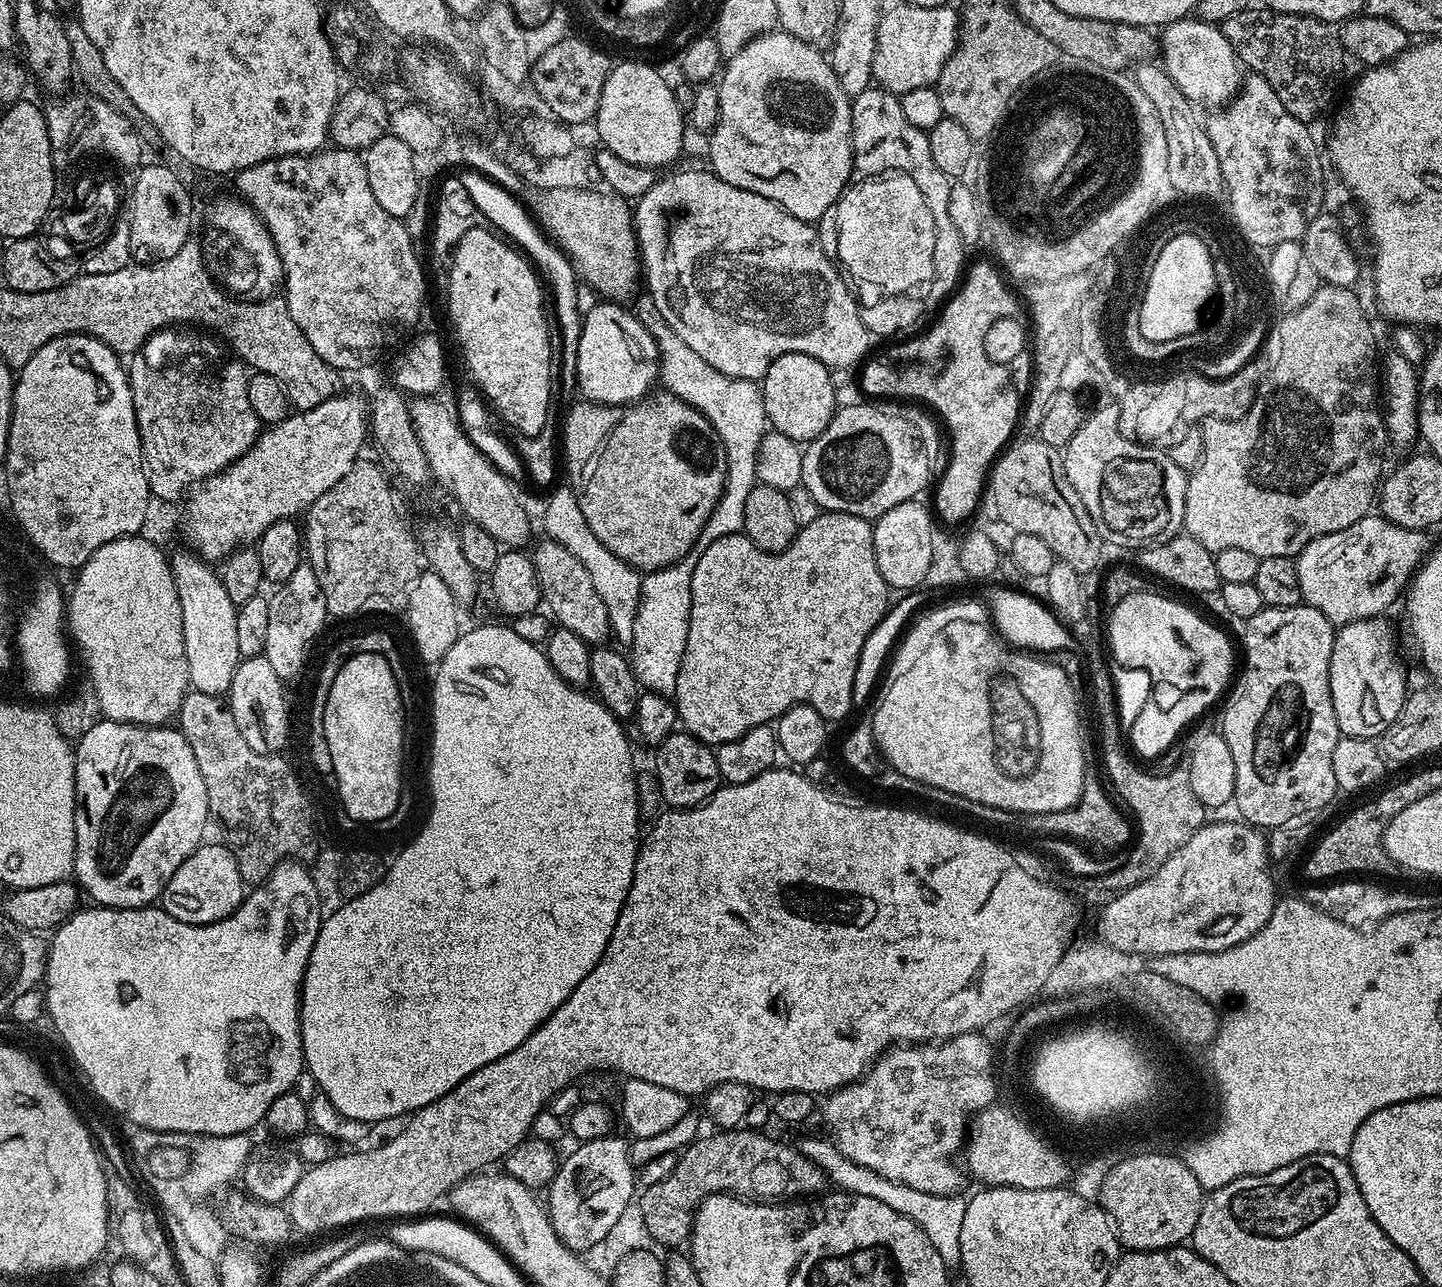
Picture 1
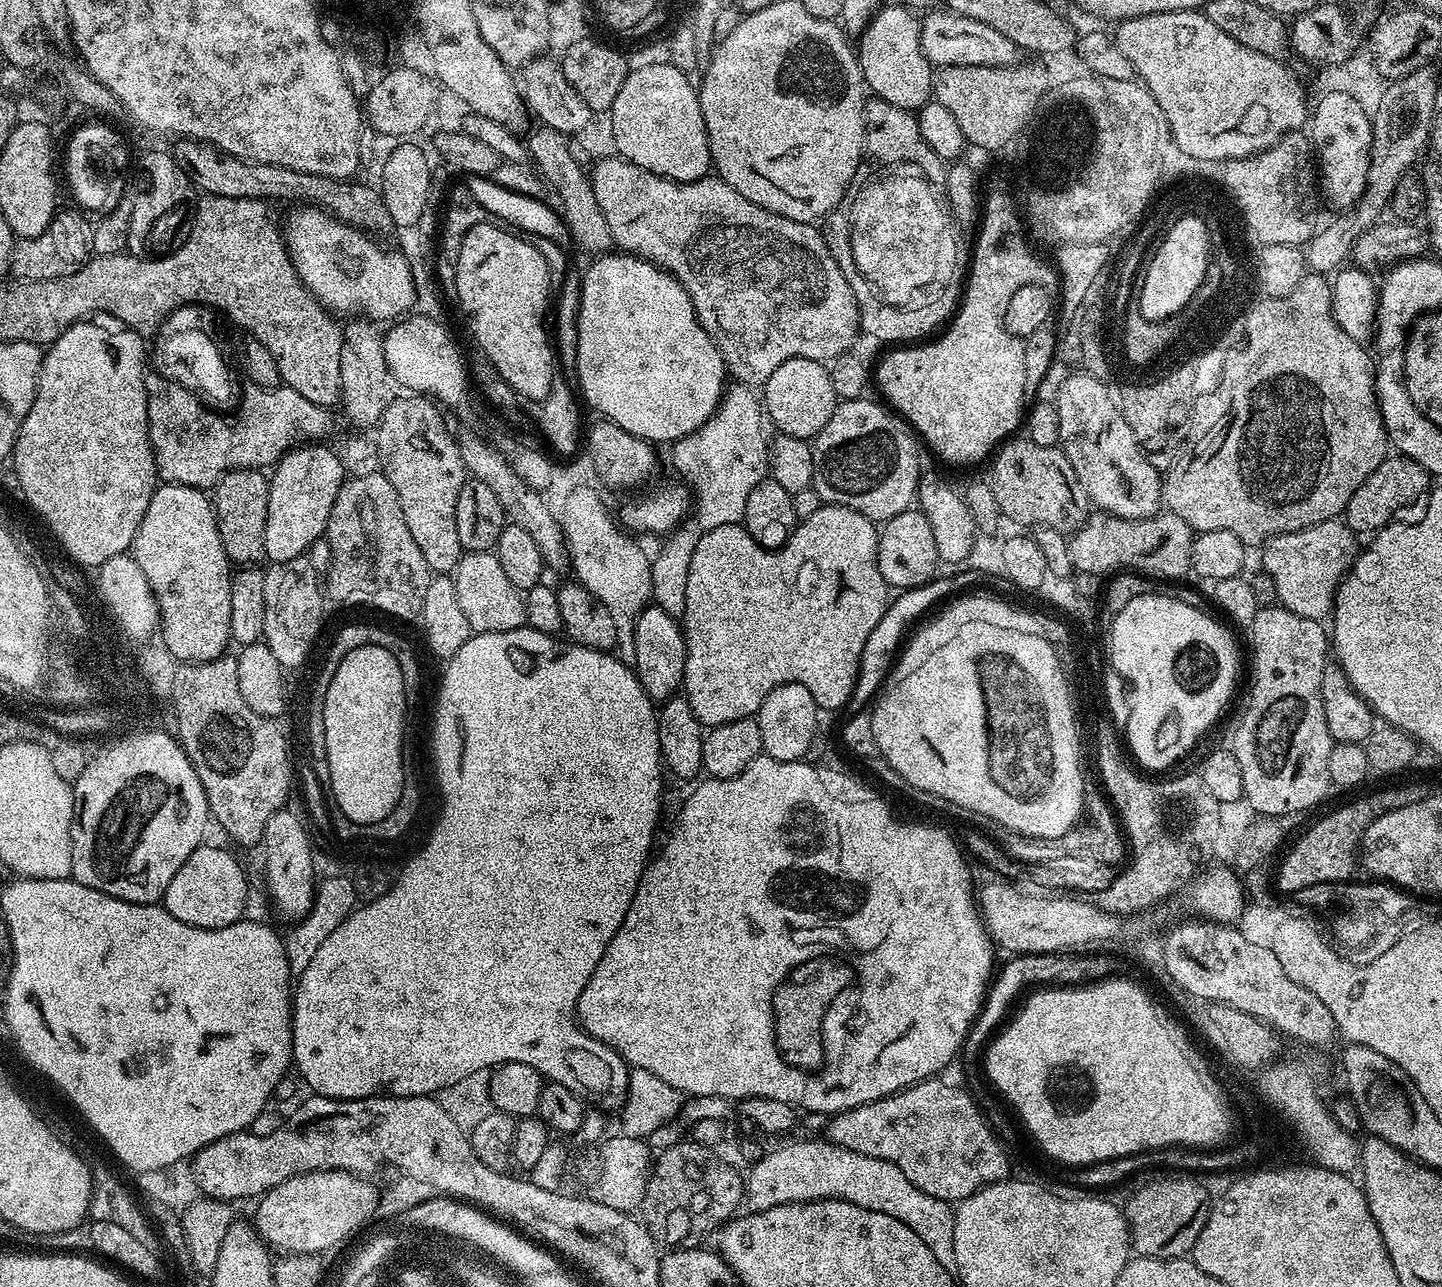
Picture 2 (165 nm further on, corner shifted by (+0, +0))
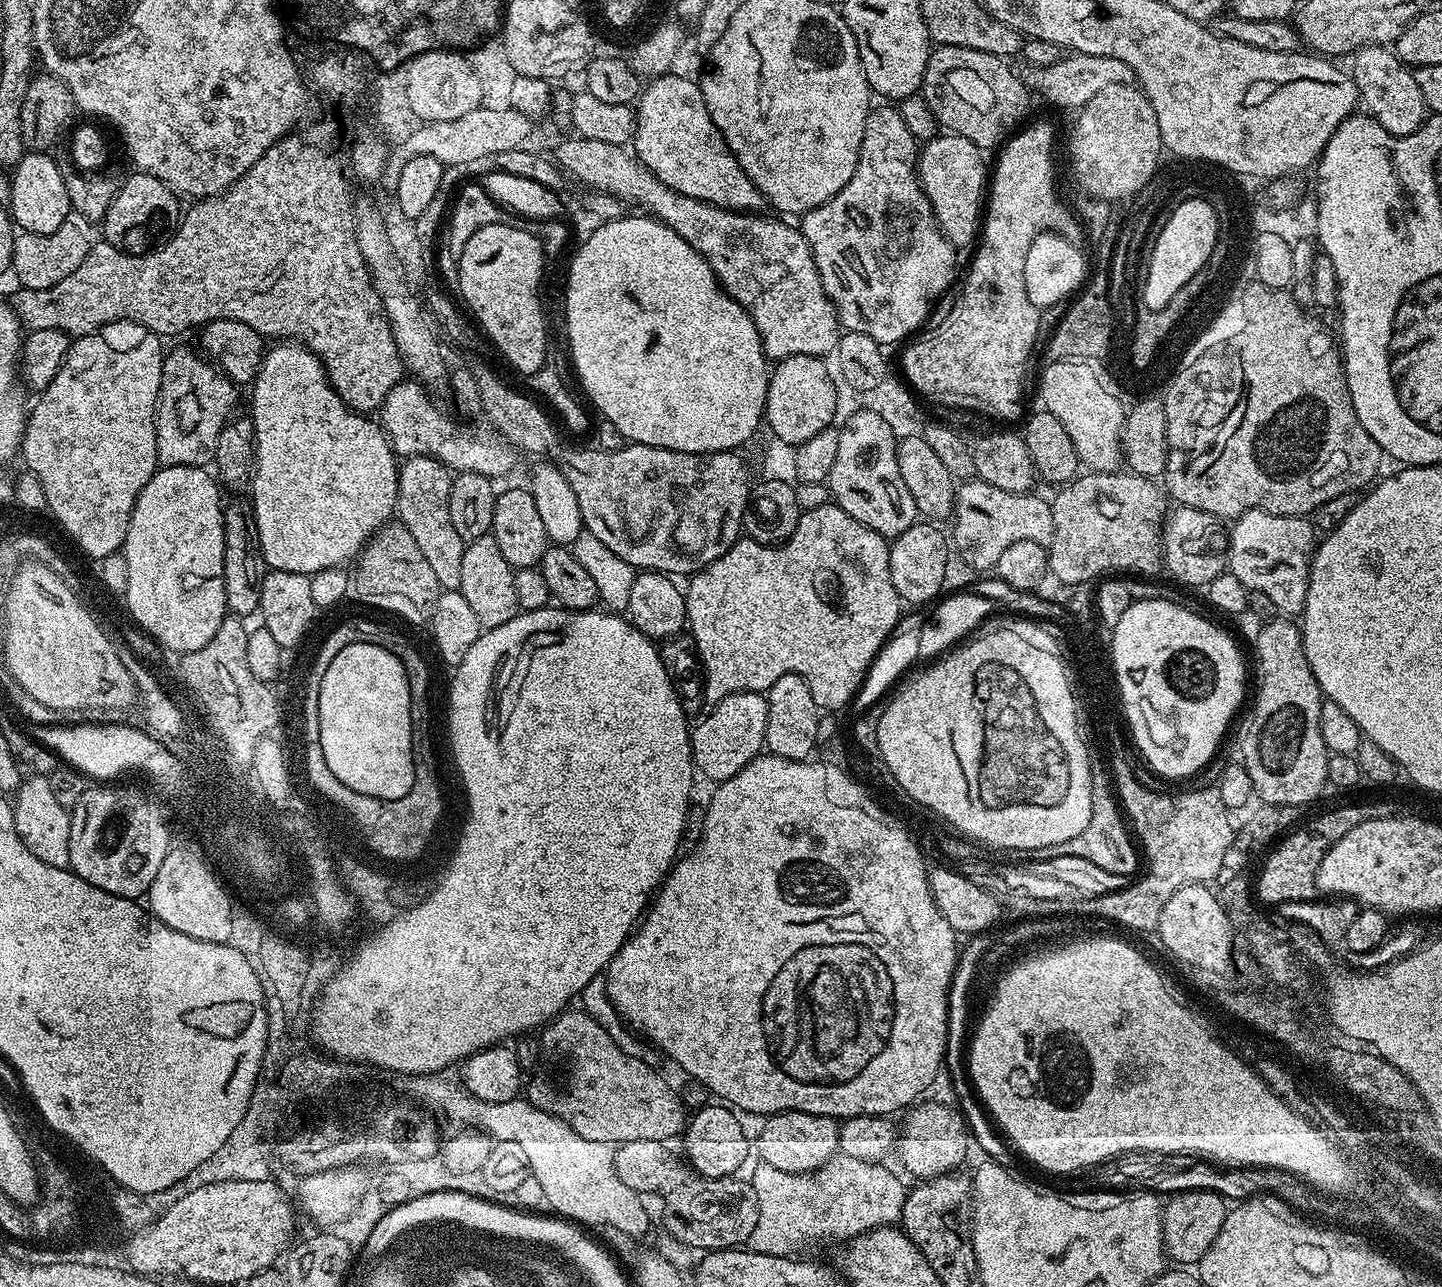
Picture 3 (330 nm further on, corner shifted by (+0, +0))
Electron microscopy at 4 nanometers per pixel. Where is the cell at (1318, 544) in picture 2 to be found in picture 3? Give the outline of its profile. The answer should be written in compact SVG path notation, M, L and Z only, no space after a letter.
M1255 508L1236 517L1228 532L1228 568L1249 590L1261 591L1277 606L1278 613L1296 618L1304 611L1312 555L1318 533L1311 519L1275 516Z

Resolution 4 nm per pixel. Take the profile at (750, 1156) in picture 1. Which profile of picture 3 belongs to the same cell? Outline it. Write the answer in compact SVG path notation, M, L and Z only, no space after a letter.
M655 1140L654 1142L626 1142L625 1144L621 1144L616 1148L616 1153L614 1154L614 1170L618 1174L618 1178L622 1178L622 1182L626 1182L626 1186L630 1186L630 1190L634 1190L641 1194L654 1192L650 1194L658 1197L663 1210L666 1211L667 1217L669 1218L669 1228L675 1229L675 1233L684 1238L684 1246L689 1246L691 1249L696 1250L699 1244L702 1244L706 1250L709 1250L711 1246L716 1244L723 1244L726 1248L747 1245L750 1234L754 1234L754 1226L758 1220L758 1198L754 1194L751 1183L748 1183L745 1188L740 1188L739 1185L727 1184L725 1179L710 1179L708 1177L704 1177L703 1174L696 1172L695 1168L693 1168L691 1164L685 1162L679 1156L680 1161L679 1158L676 1157L668 1148L671 1147L669 1147L669 1145L663 1140Z

